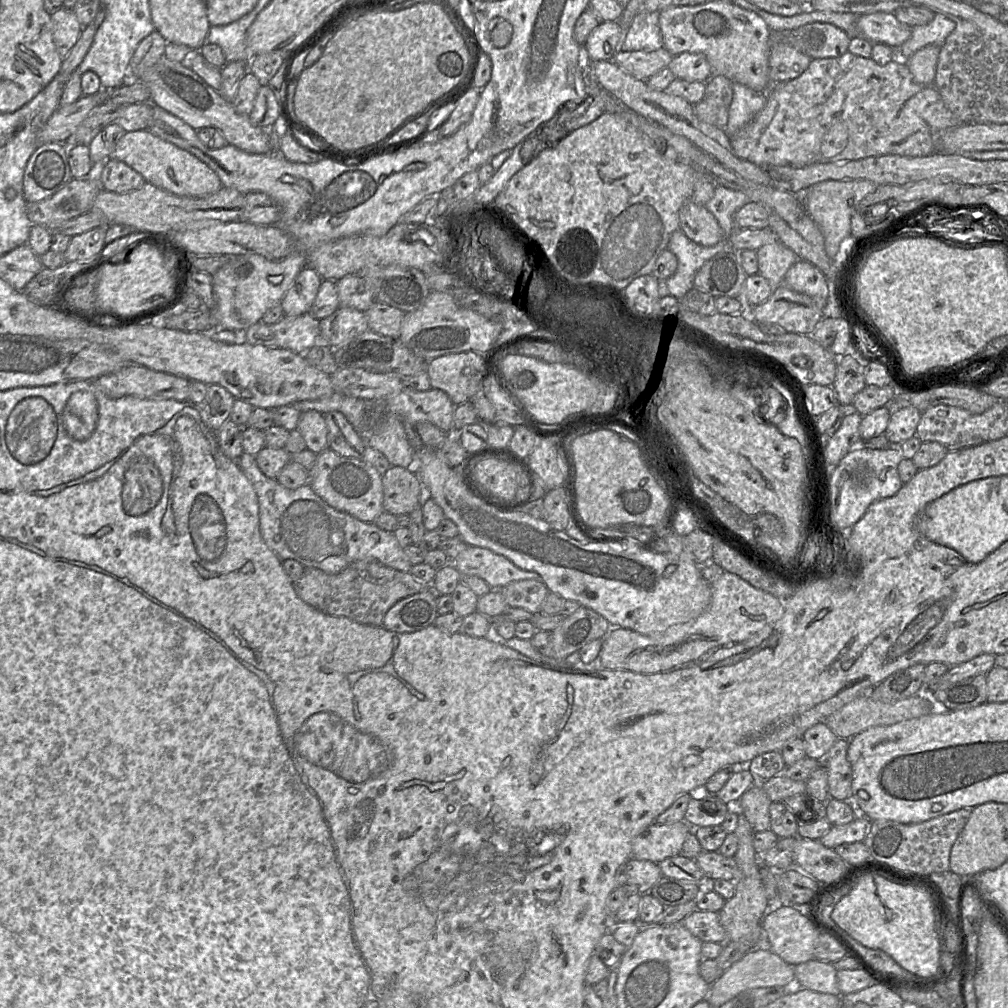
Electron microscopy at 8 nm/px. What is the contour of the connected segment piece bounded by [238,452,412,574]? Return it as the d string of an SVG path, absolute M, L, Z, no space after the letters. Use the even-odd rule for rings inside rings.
M243 452L238 459L238 464L252 483L258 497L259 525L262 539L281 560L295 559L304 568L316 568L329 574L335 574L354 561L376 559L391 568L410 572L412 564L393 531L383 530L374 521L365 522L331 507L313 491L309 483L293 490L285 488L276 478L267 477L260 470L254 455Z

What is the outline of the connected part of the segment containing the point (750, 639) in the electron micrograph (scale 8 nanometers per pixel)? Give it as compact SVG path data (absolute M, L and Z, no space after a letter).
M724 571L711 583L711 603L696 619L672 625L659 635L645 635L622 627L611 627L609 633L602 638L599 665L604 669L628 670L639 674L656 674L686 668L696 665L710 650L728 643L758 646L772 633L774 625L783 614L783 604L776 597L754 588L736 574Z

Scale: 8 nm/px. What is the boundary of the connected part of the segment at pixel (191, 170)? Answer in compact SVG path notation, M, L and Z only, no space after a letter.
M149 130L125 132L109 159L126 163L140 173L146 182L178 196L203 197L223 187L218 175L204 162Z

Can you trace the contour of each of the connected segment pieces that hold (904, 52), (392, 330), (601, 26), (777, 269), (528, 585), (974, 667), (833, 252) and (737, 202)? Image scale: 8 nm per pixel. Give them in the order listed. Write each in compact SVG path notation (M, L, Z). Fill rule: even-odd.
M935 13L931 22L912 27L911 36L895 48L895 58L907 61L915 52L929 44L943 45L954 31L956 23L941 13Z
M375 301L365 311L370 330L393 338L399 338L400 336L400 327L405 313L380 301Z
M600 21L589 34L582 48L590 61L612 60L623 43L623 31L618 21Z
M780 241L766 244L757 251L759 274L768 280L773 291L782 285L789 268L800 260L799 256Z
M523 579L512 581L500 589L492 589L492 590L500 590L501 594L504 596L508 606L523 608L530 613L541 613L541 604L550 592L546 585L542 582L542 580L535 579Z
M980 654L966 662L952 666L933 686L926 688L926 694L932 698L932 692L944 683L955 683L971 676L987 674L995 666L995 655Z
M827 180L808 187L798 195L807 213L819 227L831 260L837 256L842 240L851 236L851 219L859 203L865 196L875 192L878 186L869 180Z
M715 185L714 195L705 208L711 212L724 232L729 237L737 228L734 215L744 205L749 203L749 198L742 192Z

